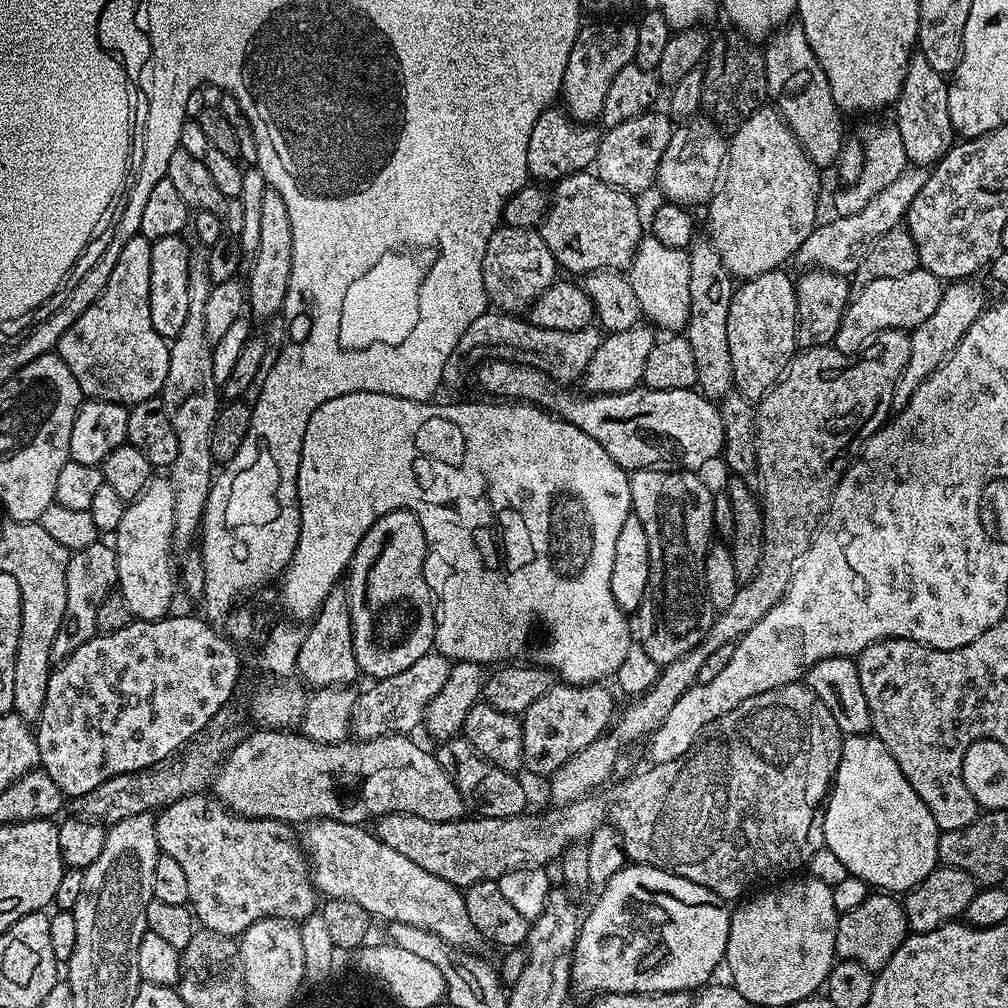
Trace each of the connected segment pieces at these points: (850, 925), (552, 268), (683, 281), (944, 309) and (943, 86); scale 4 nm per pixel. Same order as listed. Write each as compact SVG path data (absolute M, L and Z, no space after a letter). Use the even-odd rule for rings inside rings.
M869 894L855 910L839 913L836 921L836 955L879 970L894 958L894 950L910 935L903 903L892 894Z
M501 226L496 229L482 258L482 282L493 309L509 314L523 313L520 311L531 309L537 298L557 279L557 262L536 228Z
M645 234L640 237L640 245L636 247L626 275L630 286L634 286L645 321L651 322L657 329L665 328L663 331L668 334L687 329L690 318L690 258L685 249L662 246L658 238Z
M972 278L951 281L945 287L934 314L930 314L930 318L926 318L926 322L911 329L910 362L906 362L896 383L892 399L893 413L898 413L905 408L910 402L914 390L918 390L918 386L922 386L922 382L926 382L926 378L930 374L934 374L934 370L938 370L938 366L942 366L942 362L946 362L946 358L950 358L950 354L954 354L954 350L958 346L958 342L962 342L966 330L970 330L970 326L974 326L974 322L984 311L986 307L984 288L980 284L975 284L976 282Z
M915 53L907 66L902 90L894 105L897 118L894 127L902 138L908 162L914 166L934 166L952 147L956 135L950 122L949 83L934 69L924 55Z

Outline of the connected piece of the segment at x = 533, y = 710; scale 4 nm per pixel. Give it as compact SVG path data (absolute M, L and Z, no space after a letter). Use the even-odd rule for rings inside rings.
M556 682L553 683L550 690L546 690L546 694L542 694L542 698L535 700L534 703L532 703L532 705L523 712L520 725L522 726L522 754L524 755L523 767L525 769L529 768L530 771L537 772L538 775L544 776L543 778L551 777L552 773L557 772L567 760L574 758L574 754L578 754L578 750L586 750L586 746L590 746L590 742L594 742L600 736L607 733L610 725L613 723L614 712L612 716L612 696L606 689L604 689L604 687L605 685L603 683L566 684L563 682Z

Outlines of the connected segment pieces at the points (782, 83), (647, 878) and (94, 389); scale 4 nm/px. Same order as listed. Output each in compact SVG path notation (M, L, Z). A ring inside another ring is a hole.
M792 22L777 28L770 37L772 45L763 49L768 94L774 101L777 112L788 123L788 128L796 136L796 141L804 147L804 153L812 159L817 169L825 170L837 163L844 150L844 120L840 107L830 94L830 82L806 42L806 34L799 23Z
M629 863L614 878L610 878L599 889L600 897L596 905L583 917L580 932L576 936L576 949L572 951L572 984L580 987L584 992L603 994L606 992L687 992L700 990L713 979L716 967L725 963L728 954L728 935L730 934L730 908L718 894L706 890L706 886L698 886L698 882L690 882L673 872L658 870L654 866Z
M137 234L122 246L122 254L118 254L118 262L114 262L114 271L106 286L98 294L98 298L90 305L62 334L55 351L70 366L70 374L84 391L85 397L94 400L113 400L115 404L131 406L159 397L164 391L166 370L170 370L168 357L169 341L154 330L154 322L150 322L150 250L152 241Z

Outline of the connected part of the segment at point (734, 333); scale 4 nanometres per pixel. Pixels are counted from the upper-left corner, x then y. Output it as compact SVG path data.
M777 270L775 272L767 272L766 274L758 274L753 280L743 281L732 294L730 318L726 318L726 342L730 342L730 362L734 366L734 378L732 379L732 383L735 391L753 402L760 401L770 389L780 382L780 377L787 372L789 364L792 363L798 352L796 346L796 285L793 277L788 277L786 273L787 271Z

